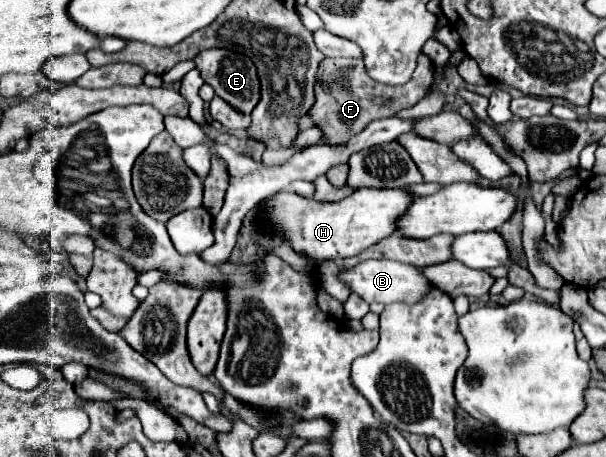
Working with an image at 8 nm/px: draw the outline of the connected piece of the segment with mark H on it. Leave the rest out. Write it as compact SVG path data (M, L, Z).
M361 188L339 202L317 202L291 192L277 192L263 204L265 218L277 232L285 234L285 240L295 252L323 260L343 260L357 256L383 238L389 238L397 230L397 218L407 212L415 196L407 188L373 190Z

